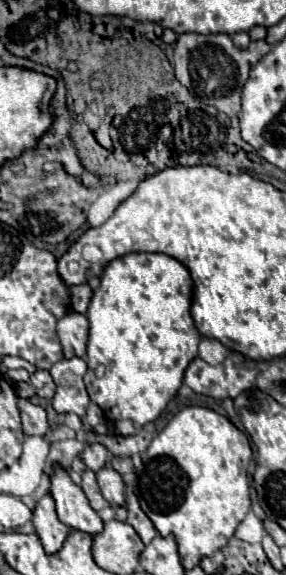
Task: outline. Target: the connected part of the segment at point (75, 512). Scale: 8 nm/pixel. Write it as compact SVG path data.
M56 469L52 477L52 497L56 501L56 511L62 523L70 529L84 531L88 535L98 535L104 531L104 521L100 515L88 505L84 491L74 485L64 469Z

